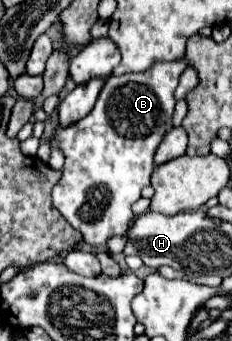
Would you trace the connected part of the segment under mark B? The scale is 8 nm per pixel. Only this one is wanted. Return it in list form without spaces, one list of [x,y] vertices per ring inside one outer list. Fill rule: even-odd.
[[[154,63],[140,73],[124,73],[120,77],[110,75],[94,109],[80,119],[78,123],[62,129],[58,133],[60,149],[66,157],[62,179],[52,189],[52,203],[64,215],[64,219],[84,235],[88,245],[102,245],[108,237],[124,235],[134,221],[132,203],[140,199],[142,187],[150,185],[150,175],[154,171],[154,151],[160,145],[162,137],[172,129],[172,111],[174,111],[174,89],[178,77],[184,69],[184,63]]]

